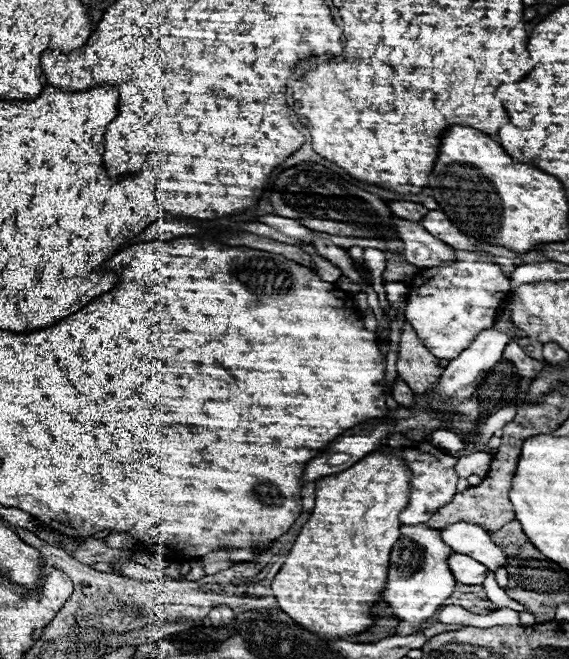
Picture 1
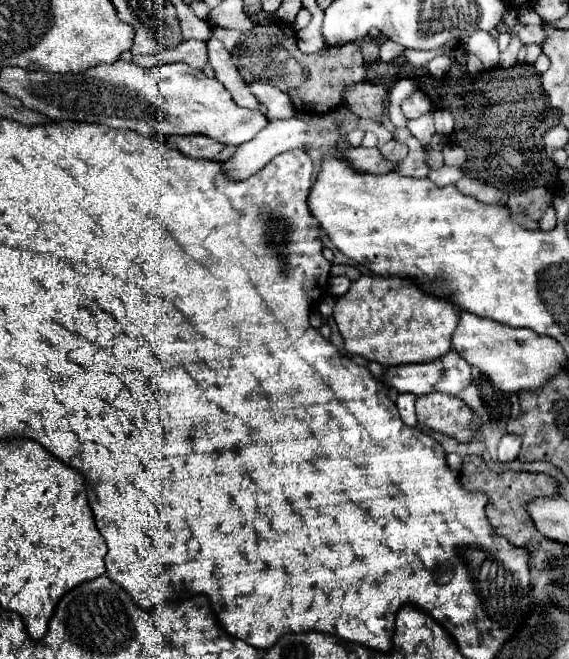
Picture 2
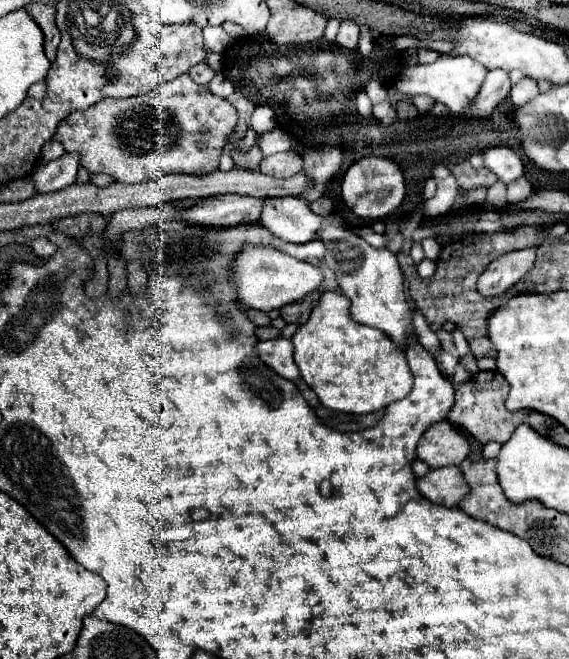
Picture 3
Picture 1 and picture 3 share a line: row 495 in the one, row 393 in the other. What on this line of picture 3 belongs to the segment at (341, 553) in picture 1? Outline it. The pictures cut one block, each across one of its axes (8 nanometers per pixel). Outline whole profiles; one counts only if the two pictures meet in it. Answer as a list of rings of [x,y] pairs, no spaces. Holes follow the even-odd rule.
[[[324,292],[306,324],[292,336],[294,360],[302,380],[330,410],[348,414],[370,414],[404,398],[414,384],[406,352],[388,334],[360,324],[350,314],[350,302],[340,292]]]

